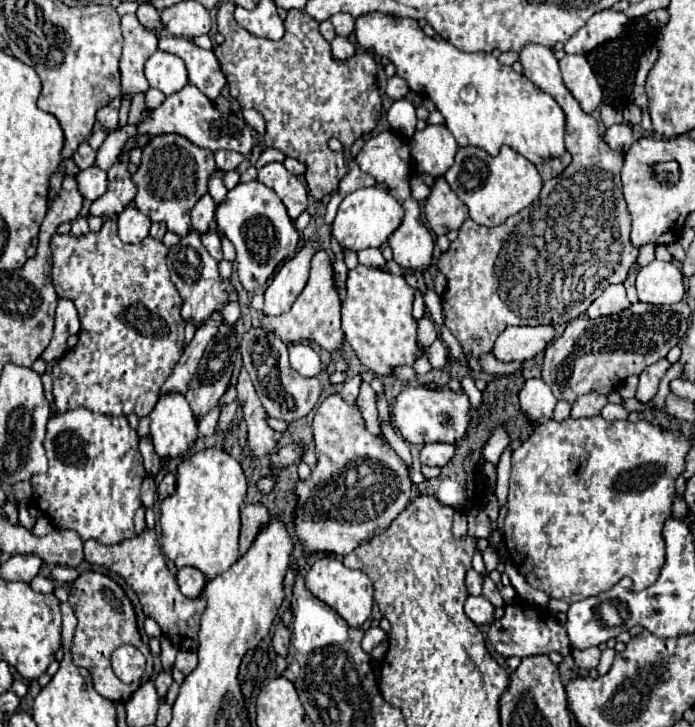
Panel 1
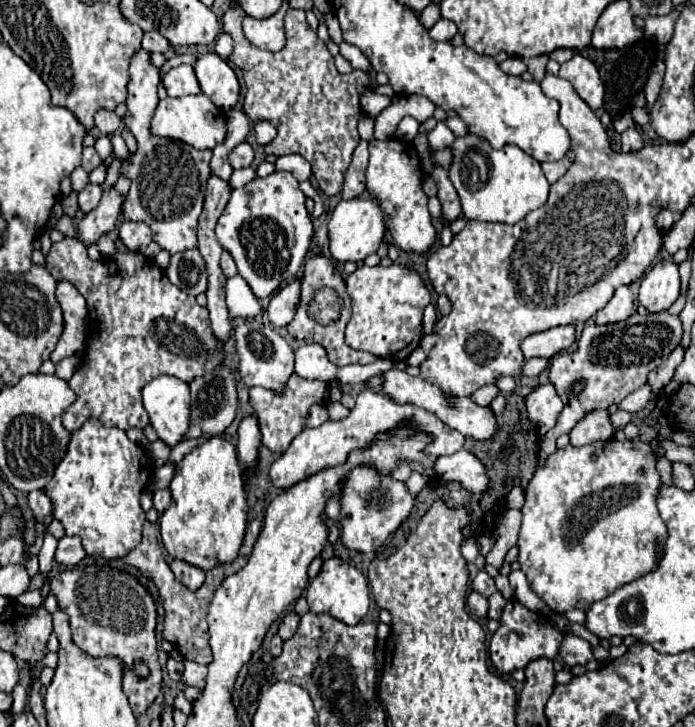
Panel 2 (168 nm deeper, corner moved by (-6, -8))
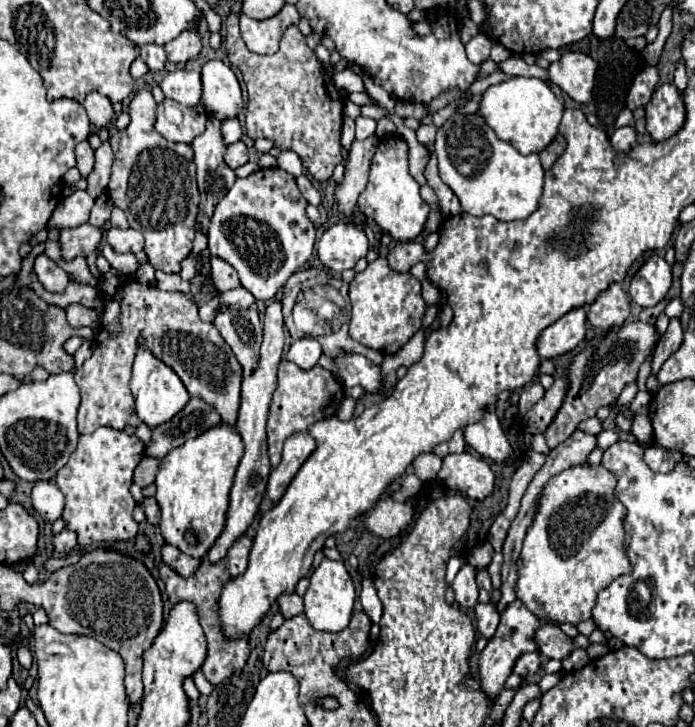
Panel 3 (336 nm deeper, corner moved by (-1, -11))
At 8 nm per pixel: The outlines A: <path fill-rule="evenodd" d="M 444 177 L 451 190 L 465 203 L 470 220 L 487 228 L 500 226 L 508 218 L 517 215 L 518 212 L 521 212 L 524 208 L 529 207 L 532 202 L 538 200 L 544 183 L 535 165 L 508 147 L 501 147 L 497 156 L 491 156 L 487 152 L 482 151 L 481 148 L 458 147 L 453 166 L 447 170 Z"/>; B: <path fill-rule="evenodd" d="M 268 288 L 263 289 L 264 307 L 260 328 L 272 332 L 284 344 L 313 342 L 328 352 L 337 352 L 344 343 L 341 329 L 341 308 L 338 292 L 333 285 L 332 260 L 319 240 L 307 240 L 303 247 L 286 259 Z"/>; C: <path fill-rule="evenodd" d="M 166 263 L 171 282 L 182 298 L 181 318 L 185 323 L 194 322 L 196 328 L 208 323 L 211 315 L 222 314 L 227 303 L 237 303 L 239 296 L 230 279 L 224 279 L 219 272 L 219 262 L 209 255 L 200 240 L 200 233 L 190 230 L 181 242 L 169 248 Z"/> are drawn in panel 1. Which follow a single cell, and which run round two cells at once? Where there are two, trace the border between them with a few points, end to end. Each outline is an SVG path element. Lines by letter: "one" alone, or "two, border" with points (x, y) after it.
A: one
B: two, border (323, 251), (320, 250), (311, 259), (306, 283), (292, 305), (279, 315), (261, 315)
C: one

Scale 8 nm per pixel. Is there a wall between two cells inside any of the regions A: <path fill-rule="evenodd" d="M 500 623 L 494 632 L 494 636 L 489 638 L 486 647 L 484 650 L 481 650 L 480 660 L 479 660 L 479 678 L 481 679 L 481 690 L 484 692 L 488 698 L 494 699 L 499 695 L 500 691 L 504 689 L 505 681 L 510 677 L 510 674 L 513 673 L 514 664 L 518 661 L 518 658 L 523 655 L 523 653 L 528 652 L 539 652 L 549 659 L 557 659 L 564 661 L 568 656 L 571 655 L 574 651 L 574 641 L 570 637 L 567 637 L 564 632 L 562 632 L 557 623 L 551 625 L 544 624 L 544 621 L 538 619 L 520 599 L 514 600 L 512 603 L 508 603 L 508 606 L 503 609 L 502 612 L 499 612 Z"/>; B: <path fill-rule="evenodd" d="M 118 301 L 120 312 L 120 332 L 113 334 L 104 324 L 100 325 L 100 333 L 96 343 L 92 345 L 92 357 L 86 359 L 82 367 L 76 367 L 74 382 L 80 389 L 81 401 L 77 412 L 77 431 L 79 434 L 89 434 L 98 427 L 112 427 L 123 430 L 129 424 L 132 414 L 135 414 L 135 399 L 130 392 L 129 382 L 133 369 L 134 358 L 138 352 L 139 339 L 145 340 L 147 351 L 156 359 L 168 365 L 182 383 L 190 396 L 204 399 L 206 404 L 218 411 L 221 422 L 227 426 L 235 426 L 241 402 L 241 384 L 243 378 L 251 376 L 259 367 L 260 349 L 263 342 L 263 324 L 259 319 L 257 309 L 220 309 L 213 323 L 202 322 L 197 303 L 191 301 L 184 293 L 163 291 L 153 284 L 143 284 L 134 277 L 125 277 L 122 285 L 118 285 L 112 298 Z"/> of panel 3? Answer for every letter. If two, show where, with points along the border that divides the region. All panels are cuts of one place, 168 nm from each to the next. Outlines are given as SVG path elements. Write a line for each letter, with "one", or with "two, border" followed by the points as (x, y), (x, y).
A: two, border (543, 624), (534, 632), (534, 641), (539, 651)
B: two, border (213, 323), (213, 326), (235, 356), (241, 367), (241, 375), (243, 377)

